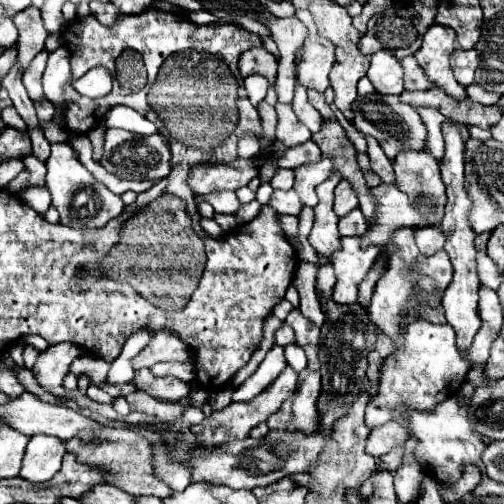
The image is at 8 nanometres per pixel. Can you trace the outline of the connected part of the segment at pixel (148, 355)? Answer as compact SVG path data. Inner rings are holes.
M160 330L152 336L146 348L142 348L134 358L132 366L138 368L152 368L158 362L190 362L190 348L182 344L178 336L168 330Z

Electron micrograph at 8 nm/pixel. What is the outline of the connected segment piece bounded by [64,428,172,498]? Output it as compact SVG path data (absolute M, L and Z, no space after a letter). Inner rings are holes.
M102 428L102 442L98 442L98 446L86 446L86 438L70 438L70 442L64 442L64 446L66 452L76 454L80 462L86 462L86 466L110 470L110 478L106 478L106 484L120 486L120 490L126 490L134 496L166 498L172 494L172 490L164 482L154 478L150 466L152 446L144 438L138 438L136 428Z

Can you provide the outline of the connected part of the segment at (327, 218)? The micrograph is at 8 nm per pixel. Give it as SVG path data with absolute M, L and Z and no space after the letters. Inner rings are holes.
M334 172L334 174L330 174L330 178L326 178L326 182L322 182L322 186L318 186L318 190L316 190L318 204L314 208L314 226L308 236L308 242L314 246L314 250L328 258L340 248L338 216L332 210L334 188L338 186L340 180L342 180L342 176L338 172Z

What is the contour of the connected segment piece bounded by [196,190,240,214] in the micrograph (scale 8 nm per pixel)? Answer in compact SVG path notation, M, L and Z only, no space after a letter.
M222 190L222 192L214 192L214 194L206 194L206 196L198 196L198 200L206 200L214 206L216 212L220 214L234 214L240 206L238 198L236 198L236 192L228 192L228 190Z

